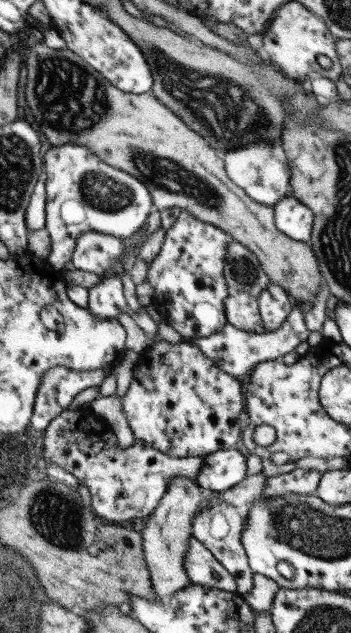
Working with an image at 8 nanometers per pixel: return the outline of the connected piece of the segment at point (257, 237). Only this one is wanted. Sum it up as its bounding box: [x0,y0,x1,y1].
[23,41,322,303]

